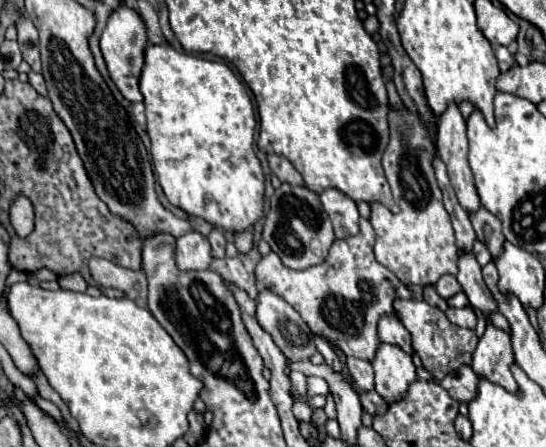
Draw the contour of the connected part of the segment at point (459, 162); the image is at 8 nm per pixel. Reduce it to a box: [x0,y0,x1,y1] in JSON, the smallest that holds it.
[437,103,479,211]

